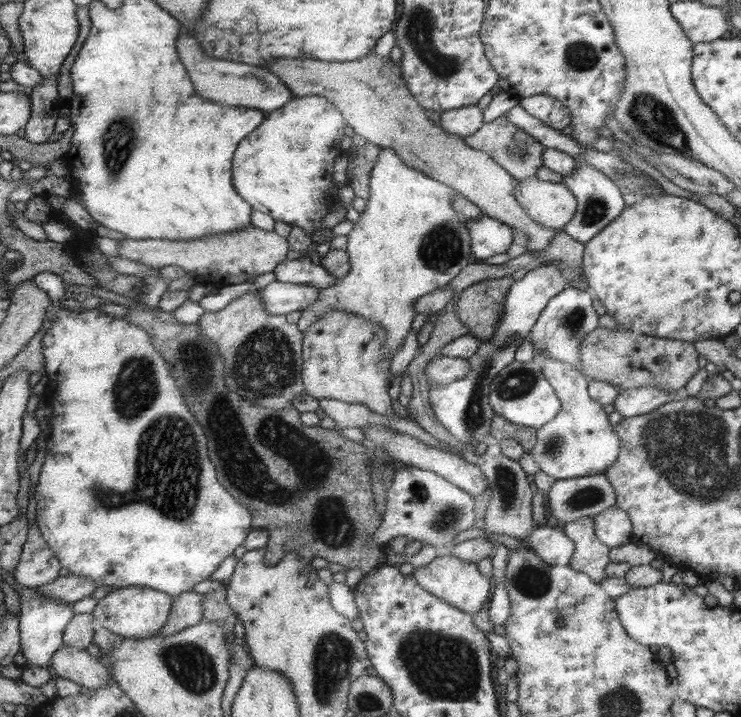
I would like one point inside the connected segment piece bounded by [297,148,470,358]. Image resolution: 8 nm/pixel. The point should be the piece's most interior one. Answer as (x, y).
(408, 241)

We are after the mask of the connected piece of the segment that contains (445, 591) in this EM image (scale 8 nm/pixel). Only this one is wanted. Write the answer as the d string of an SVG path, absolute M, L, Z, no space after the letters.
M451 555L435 557L427 565L417 567L411 574L418 584L460 611L473 615L489 598L489 579L479 573L475 563L459 560Z

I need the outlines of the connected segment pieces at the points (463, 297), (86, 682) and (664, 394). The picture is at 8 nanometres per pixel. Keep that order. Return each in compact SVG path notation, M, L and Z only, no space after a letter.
M511 276L476 282L459 293L455 301L457 320L469 330L469 335L478 341L495 334L495 323L506 310L507 291L515 280Z
M64 646L51 659L49 667L59 677L65 677L83 686L84 691L94 691L111 683L111 672L99 658L93 658L81 648Z
M631 388L620 390L613 402L614 411L622 418L638 416L656 410L660 405L669 403L682 396L682 391L663 391L657 388Z

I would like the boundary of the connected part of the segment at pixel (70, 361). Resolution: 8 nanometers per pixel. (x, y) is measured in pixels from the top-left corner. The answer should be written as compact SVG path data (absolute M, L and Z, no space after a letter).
M51 308L47 311L47 320L51 320L51 328L45 331L45 338L43 338L43 349L41 352L45 358L46 362L46 372L48 380L51 380L51 388L55 390L53 394L53 419L51 419L51 434L53 434L53 442L47 442L47 454L51 456L57 456L57 458L49 458L45 460L45 466L43 466L43 474L41 474L41 480L39 480L39 488L37 488L37 520L39 522L39 528L42 529L42 535L46 537L46 541L52 549L57 553L59 560L62 561L62 567L69 570L69 574L75 576L81 576L83 578L89 578L93 582L97 582L99 585L109 585L113 586L115 589L125 588L125 587L147 587L155 589L156 591L161 591L167 593L168 595L175 597L176 595L181 595L184 592L191 591L191 587L195 586L197 583L203 582L203 580L209 578L209 575L215 571L217 566L221 564L223 558L233 555L233 550L245 542L247 535L250 534L251 526L251 516L249 510L245 506L238 504L234 498L223 488L222 484L219 484L217 477L215 476L215 467L213 463L209 460L207 456L207 440L201 432L202 427L198 422L195 422L195 418L187 412L185 404L183 404L183 398L181 398L181 392L179 392L177 386L174 384L173 374L170 372L169 365L166 360L163 360L162 355L154 348L153 340L147 338L147 332L141 330L138 326L134 324L129 324L125 319L120 319L119 317L114 317L113 315L108 315L107 313L101 311L101 309L84 309L83 311L76 312L75 316L53 316Z

